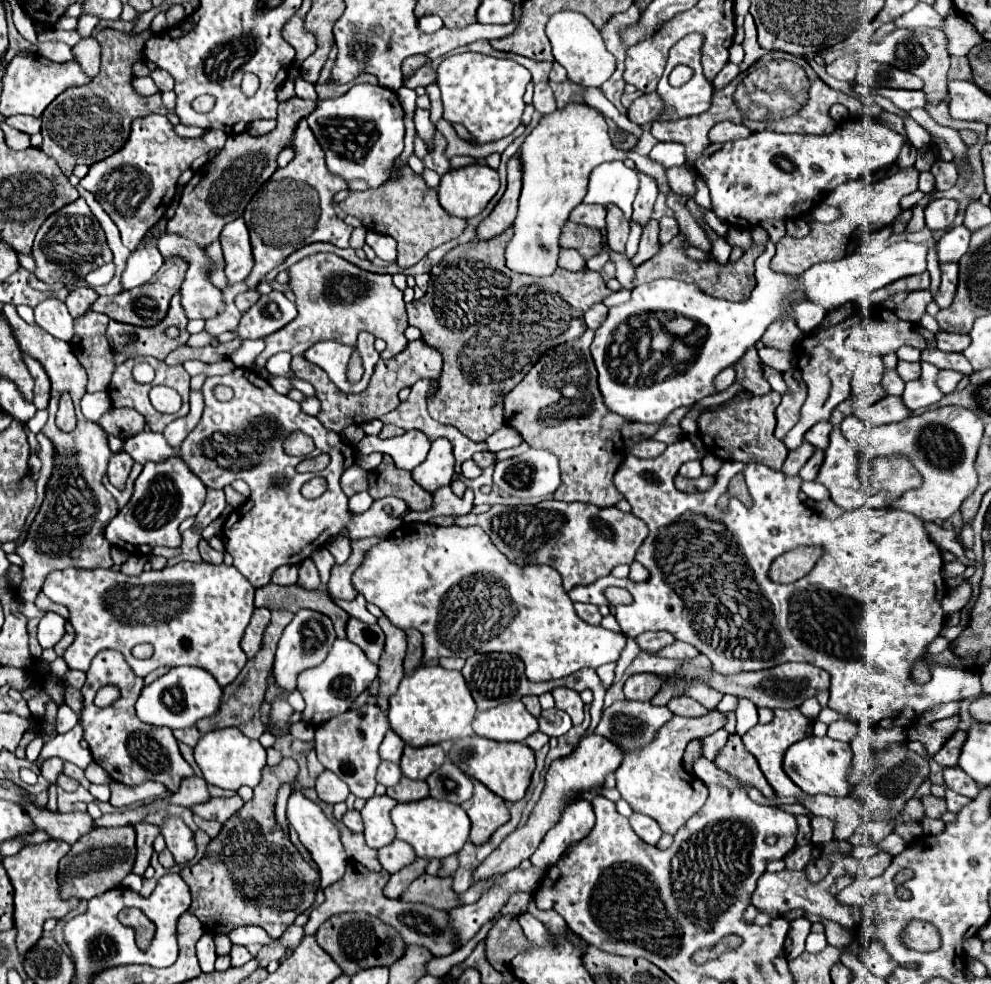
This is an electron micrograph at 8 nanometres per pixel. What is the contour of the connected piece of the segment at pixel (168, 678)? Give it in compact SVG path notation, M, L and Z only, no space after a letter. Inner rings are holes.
M175 667L165 675L155 679L151 685L143 687L137 699L137 715L141 721L149 725L169 727L169 729L185 729L193 727L199 719L213 717L221 705L223 689L217 685L215 677L201 667Z

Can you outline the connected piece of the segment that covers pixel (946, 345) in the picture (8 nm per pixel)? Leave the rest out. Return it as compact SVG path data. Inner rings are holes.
M939 331L935 335L935 345L941 351L965 351L969 343L971 339L967 335L957 335L957 333L947 333L947 331Z

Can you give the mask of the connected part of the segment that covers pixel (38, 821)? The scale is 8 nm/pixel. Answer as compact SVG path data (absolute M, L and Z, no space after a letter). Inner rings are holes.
M9 781L9 789L17 789L17 793L23 795L19 805L25 809L25 813L29 813L29 817L33 817L33 825L37 825L37 831L45 831L51 839L61 839L73 845L83 833L95 829L95 819L87 811L51 811L47 807L37 807L31 801L31 795L13 781Z

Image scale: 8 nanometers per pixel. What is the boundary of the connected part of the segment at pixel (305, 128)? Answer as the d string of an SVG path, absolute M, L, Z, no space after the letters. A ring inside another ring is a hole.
M305 119L297 123L291 147L295 151L295 157L287 163L287 167L277 169L271 175L273 183L279 185L271 185L269 179L255 193L255 197L249 201L243 213L243 219L251 233L251 247L255 259L255 265L249 277L245 279L245 285L249 289L255 289L273 267L283 263L289 253L301 249L303 245L327 241L337 247L349 247L349 235L353 227L345 225L333 211L333 195L341 189L347 189L347 183L327 171L323 149L319 147Z

